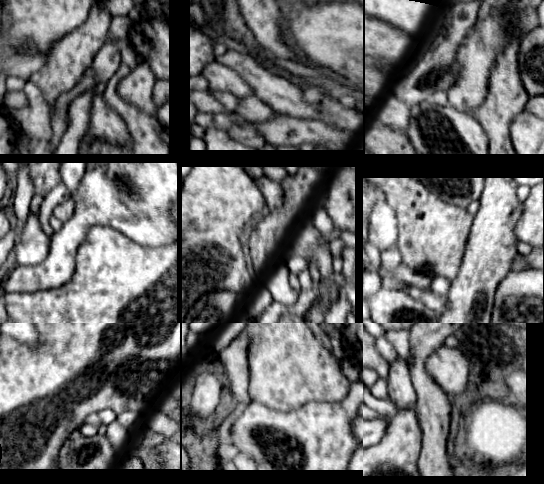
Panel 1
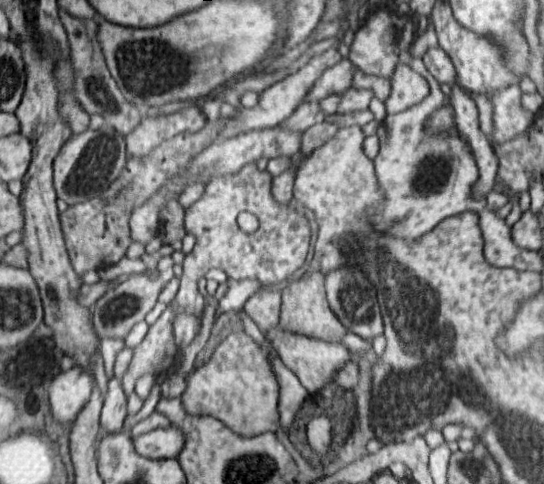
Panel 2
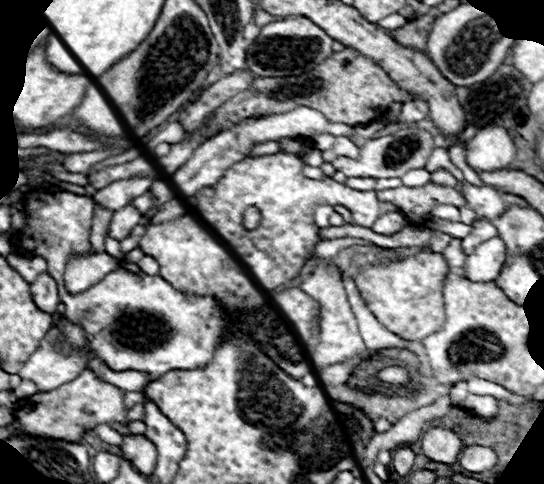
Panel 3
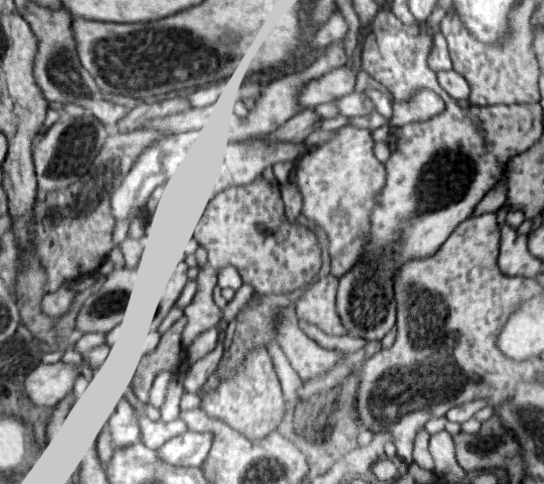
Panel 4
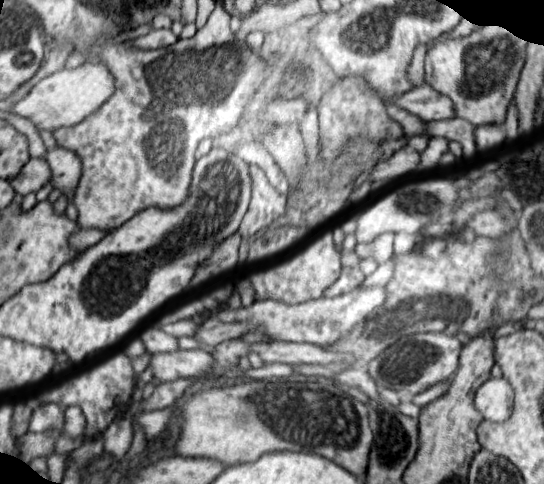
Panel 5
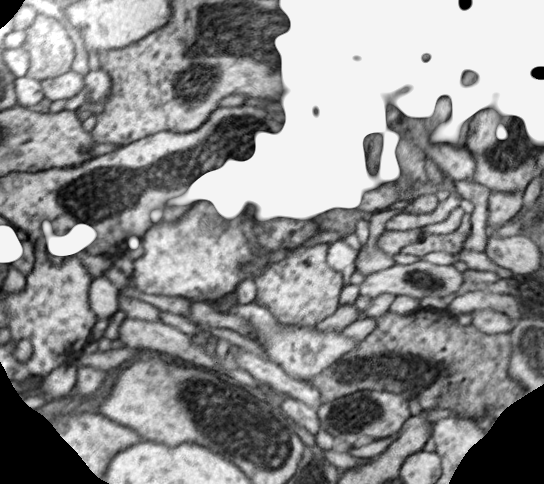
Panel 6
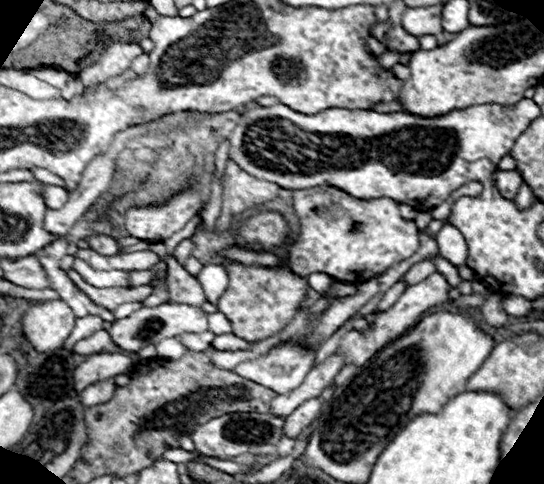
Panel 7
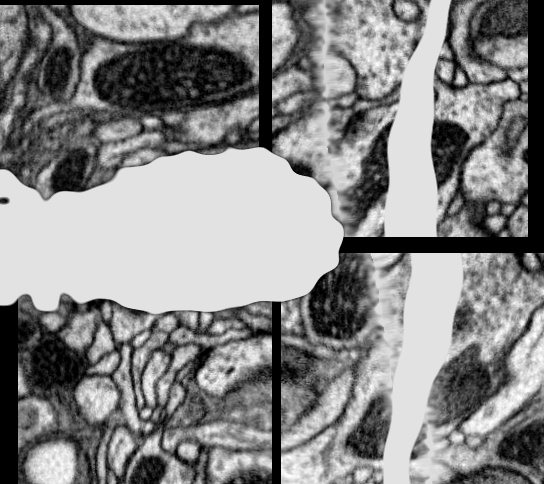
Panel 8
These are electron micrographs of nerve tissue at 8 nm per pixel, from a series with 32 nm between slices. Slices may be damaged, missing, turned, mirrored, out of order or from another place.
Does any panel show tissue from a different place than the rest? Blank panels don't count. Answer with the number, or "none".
none

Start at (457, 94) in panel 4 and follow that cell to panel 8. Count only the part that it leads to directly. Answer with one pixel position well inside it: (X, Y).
(444, 70)

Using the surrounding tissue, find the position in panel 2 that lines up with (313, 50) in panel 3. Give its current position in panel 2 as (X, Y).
(78, 188)

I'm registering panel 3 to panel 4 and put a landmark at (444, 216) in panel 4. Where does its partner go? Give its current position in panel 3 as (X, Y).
(172, 352)

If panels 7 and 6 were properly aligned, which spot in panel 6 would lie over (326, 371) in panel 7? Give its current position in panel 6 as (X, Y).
(264, 373)

